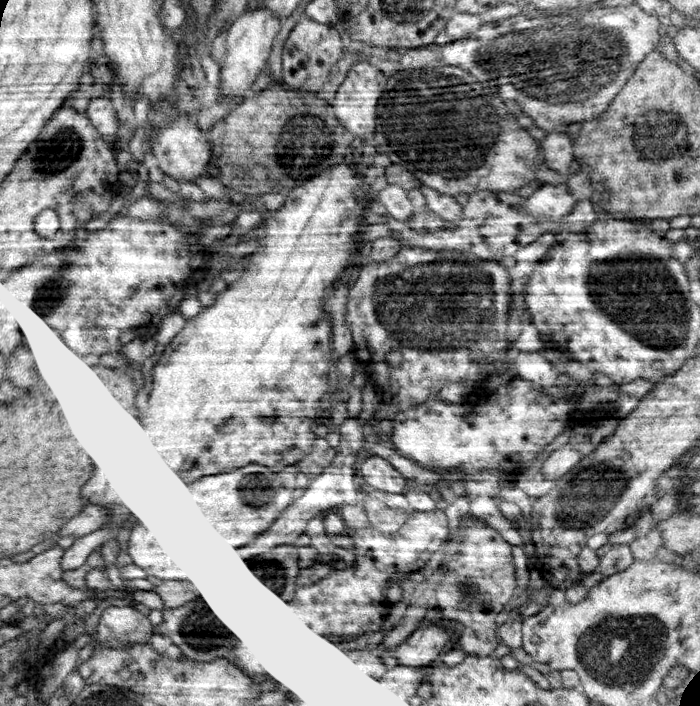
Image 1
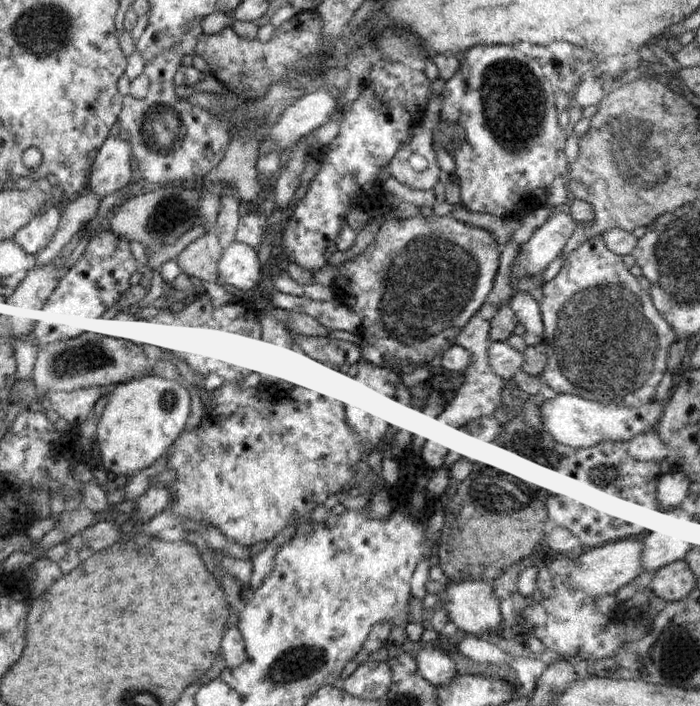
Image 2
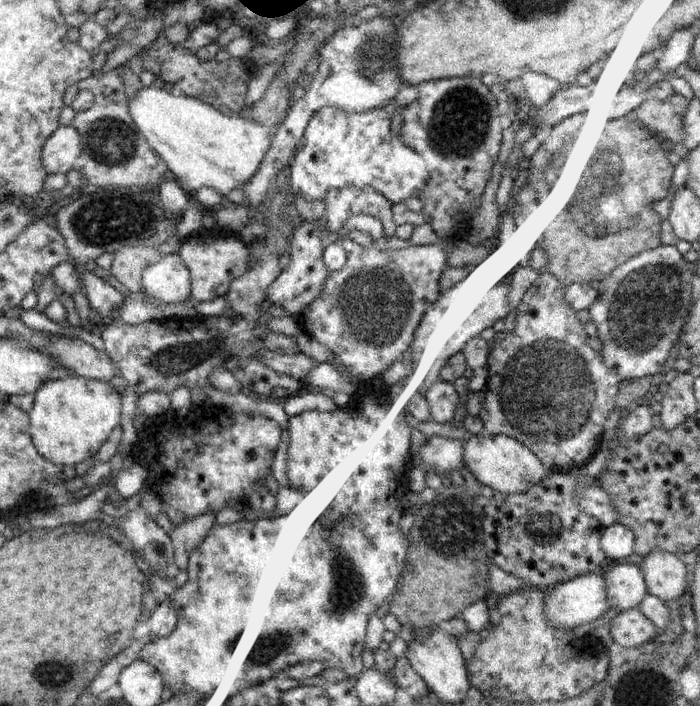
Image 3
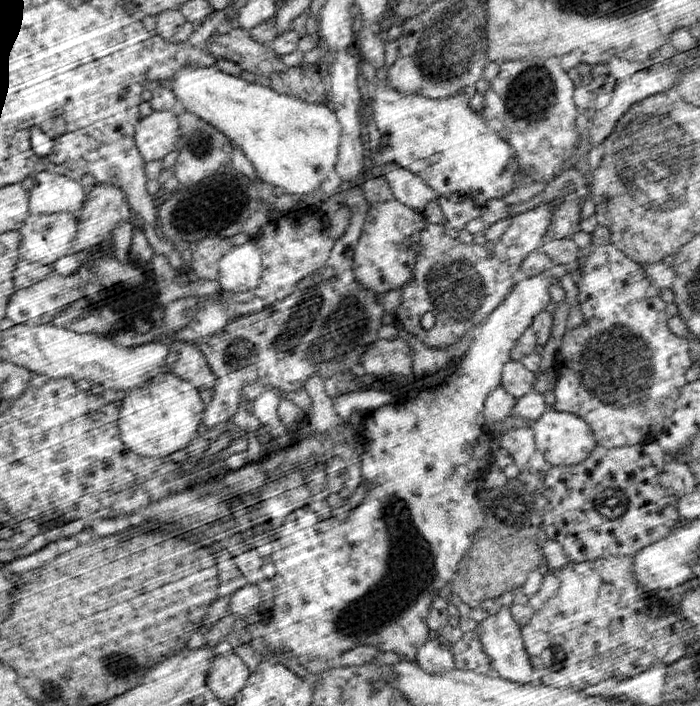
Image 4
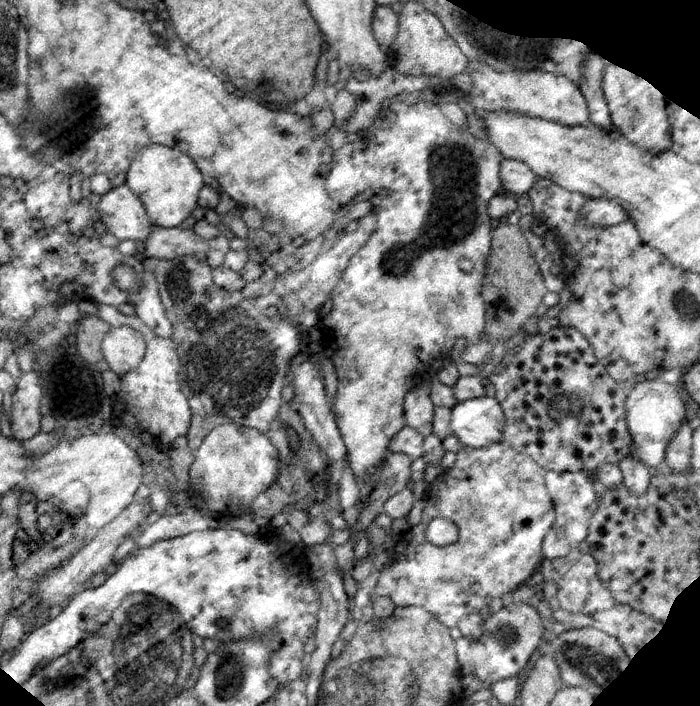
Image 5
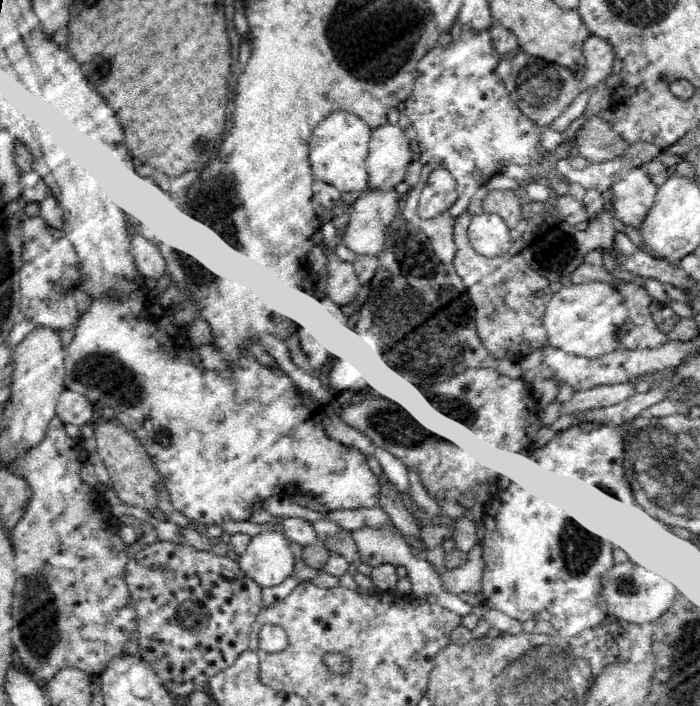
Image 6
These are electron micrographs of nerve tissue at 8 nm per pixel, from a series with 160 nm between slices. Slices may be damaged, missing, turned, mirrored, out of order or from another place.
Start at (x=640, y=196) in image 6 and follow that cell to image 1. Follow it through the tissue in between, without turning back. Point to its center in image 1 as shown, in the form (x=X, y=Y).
(x=423, y=645)

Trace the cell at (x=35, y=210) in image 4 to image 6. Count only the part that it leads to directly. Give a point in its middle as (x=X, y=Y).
(x=598, y=58)

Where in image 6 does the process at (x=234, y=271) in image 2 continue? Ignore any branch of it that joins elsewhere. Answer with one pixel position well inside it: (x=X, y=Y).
(x=489, y=235)

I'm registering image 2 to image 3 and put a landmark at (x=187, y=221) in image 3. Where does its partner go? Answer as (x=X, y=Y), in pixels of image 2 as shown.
(x=239, y=199)

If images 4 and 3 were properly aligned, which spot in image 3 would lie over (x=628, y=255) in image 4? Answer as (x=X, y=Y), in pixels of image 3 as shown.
(x=561, y=279)

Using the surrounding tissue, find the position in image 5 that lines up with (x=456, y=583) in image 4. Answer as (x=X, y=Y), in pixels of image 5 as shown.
(x=496, y=246)

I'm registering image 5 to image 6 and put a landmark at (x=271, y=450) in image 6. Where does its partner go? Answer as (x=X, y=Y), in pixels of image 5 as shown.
(x=388, y=341)

